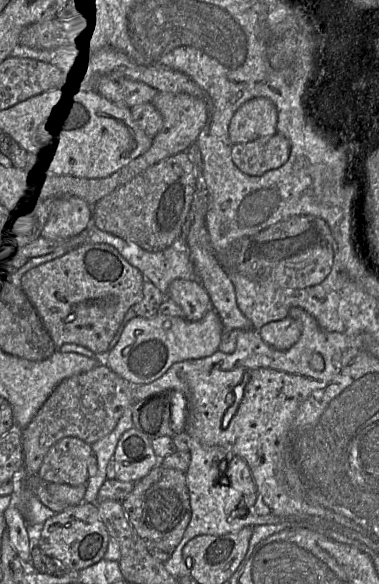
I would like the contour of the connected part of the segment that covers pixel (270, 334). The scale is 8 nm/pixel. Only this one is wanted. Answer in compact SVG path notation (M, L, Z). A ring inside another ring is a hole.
M287 316L264 324L258 333L262 340L276 350L289 349L301 336L300 324Z

